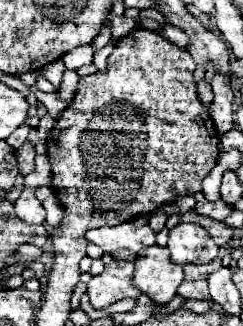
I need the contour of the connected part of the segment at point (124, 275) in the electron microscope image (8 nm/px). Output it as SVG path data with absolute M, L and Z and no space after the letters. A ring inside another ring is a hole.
M117 259L109 261L105 271L97 277L91 277L87 283L87 295L95 309L105 309L125 297L137 299L141 291L133 285L133 263Z

